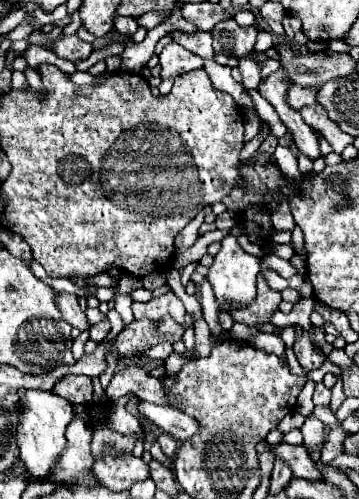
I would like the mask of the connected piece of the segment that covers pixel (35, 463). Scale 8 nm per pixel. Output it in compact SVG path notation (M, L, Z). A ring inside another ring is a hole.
M20 390L16 440L20 446L20 460L26 464L32 478L44 478L52 468L56 456L60 456L60 452L64 450L66 444L64 432L72 416L74 416L72 404L62 396L44 390Z

